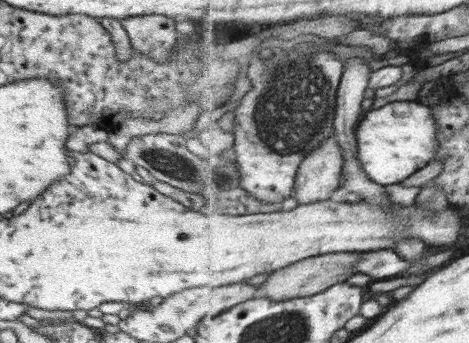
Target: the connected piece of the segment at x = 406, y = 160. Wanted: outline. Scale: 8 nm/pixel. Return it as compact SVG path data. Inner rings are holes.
M396 102L390 106L384 106L380 110L374 110L366 116L358 130L358 140L360 140L360 160L366 166L368 176L378 182L378 184L399 184L406 178L414 176L420 168L426 168L432 160L436 160L438 154L438 124L432 114L432 108L418 104L418 102Z

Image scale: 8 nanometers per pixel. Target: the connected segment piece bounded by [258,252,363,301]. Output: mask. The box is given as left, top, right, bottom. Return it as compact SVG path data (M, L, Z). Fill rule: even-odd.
M339 252L332 255L320 255L291 264L289 267L269 274L268 279L262 284L262 290L258 290L259 297L264 296L283 301L316 296L321 292L326 292L329 287L335 284L348 283L349 278L357 273L357 264L362 257L363 253Z

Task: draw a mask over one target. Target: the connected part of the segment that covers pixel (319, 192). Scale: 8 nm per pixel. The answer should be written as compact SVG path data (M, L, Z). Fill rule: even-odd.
M336 135L310 154L302 163L297 178L295 197L299 204L330 200L341 187L344 162L344 149Z

